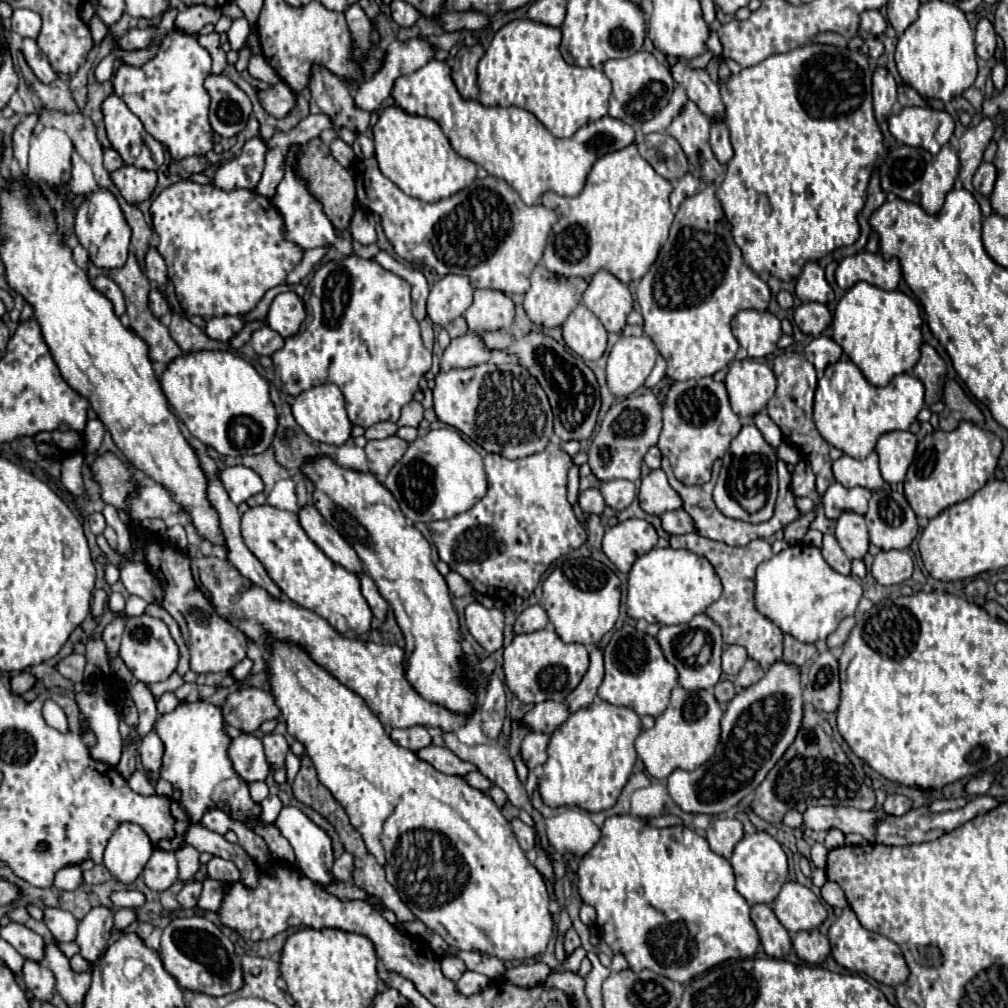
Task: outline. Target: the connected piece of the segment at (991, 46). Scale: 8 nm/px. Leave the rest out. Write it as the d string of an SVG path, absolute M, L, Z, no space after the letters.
M981 17L975 29L975 53L981 59L991 59L995 55L995 29L987 17Z

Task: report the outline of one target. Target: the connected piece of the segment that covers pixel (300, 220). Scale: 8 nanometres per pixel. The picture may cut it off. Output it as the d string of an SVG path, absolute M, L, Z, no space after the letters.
M291 145L287 155L285 155L285 175L279 181L279 185L275 189L275 195L271 197L273 205L277 207L277 211L283 217L283 237L287 241L293 241L301 249L315 249L315 247L321 247L321 245L337 245L341 241L337 231L333 229L331 221L325 217L325 213L321 209L321 203L309 193L309 183L301 175L297 175L297 171L295 171L299 155L301 155L301 147Z

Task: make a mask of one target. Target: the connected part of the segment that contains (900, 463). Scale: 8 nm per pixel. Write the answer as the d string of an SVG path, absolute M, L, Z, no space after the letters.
M889 431L877 441L877 455L881 463L881 475L887 483L899 483L915 457L917 437L911 431Z

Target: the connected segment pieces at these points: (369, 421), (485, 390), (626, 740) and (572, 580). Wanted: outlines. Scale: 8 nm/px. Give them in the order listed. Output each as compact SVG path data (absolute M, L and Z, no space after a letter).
M351 255L339 261L329 261L315 271L309 283L307 303L311 307L311 321L301 333L287 337L285 345L271 355L281 389L287 395L297 397L297 393L303 393L313 385L335 383L345 395L347 413L353 425L367 429L379 421L397 423L401 407L413 401L421 377L431 369L431 351L425 349L419 323L411 315L411 285L377 265L373 259Z
M481 363L469 369L439 373L435 377L433 401L437 419L463 431L487 453L499 453L507 459L543 451L553 435L553 413L547 395L521 365Z
M605 701L595 702L585 709L579 709L575 713L569 715L569 719L565 723L561 723L555 733L551 735L549 741L549 749L547 755L549 759L543 765L543 777L539 781L539 793L545 801L545 805L549 807L581 807L589 813L597 813L603 809L609 809L613 799L611 799L611 791L613 791L613 773L615 771L625 771L631 777L637 753L635 753L635 739L641 733L641 719L639 715L629 709L629 707L617 707Z
M563 557L543 581L543 607L557 635L565 643L595 645L613 629L619 617L619 577L601 561L591 557Z

